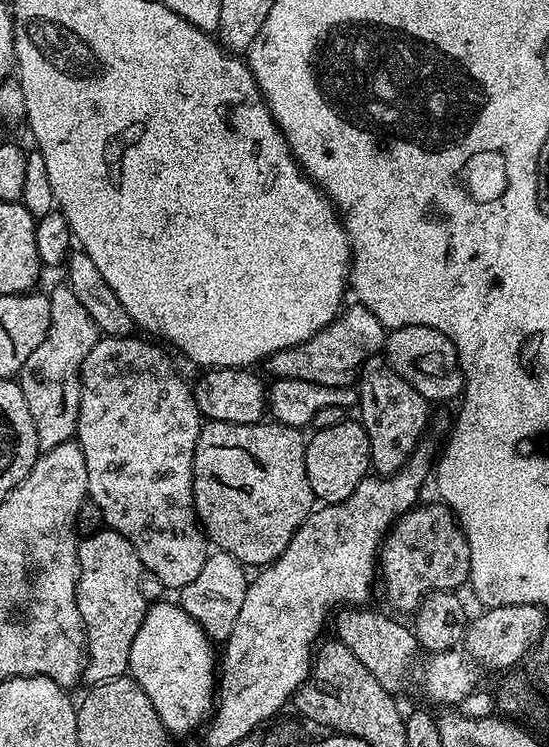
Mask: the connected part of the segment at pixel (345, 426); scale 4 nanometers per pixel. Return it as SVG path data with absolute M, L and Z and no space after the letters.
M351 418L342 419L334 426L313 431L311 433L312 436L309 435L307 437L306 478L310 482L310 490L313 497L324 504L337 504L346 498L350 498L350 494L354 494L356 487L364 481L365 476L369 475L370 469L373 467L374 461L370 438L366 438L364 425L355 419L352 420Z

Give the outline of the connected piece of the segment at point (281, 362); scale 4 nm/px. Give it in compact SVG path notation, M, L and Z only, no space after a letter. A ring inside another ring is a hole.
M359 302L349 303L339 316L333 318L318 334L310 337L305 344L296 344L268 357L269 377L278 380L301 380L318 382L318 386L346 388L353 383L354 373L372 356L384 352L386 329L366 306Z

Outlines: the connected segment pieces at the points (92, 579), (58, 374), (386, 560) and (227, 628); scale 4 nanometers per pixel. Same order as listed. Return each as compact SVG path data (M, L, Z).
M111 530L91 532L77 543L76 553L80 567L76 601L86 637L86 663L82 680L85 685L91 686L128 672L130 650L134 646L134 638L138 638L138 626L142 626L149 603L139 590L140 559L134 546L130 546L122 534Z
M61 284L48 294L50 300L50 330L42 345L34 350L20 367L16 381L26 399L41 451L69 443L76 433L81 404L80 372L86 355L97 344L100 331L67 284Z
M442 502L424 504L410 509L405 515L393 524L378 553L378 576L384 580L384 596L400 612L415 613L425 596L432 592L446 592L460 590L468 584L470 574L470 546L464 537L464 531L456 516Z
M209 551L206 562L199 572L198 578L185 588L179 589L178 603L202 626L202 630L213 642L223 642L234 630L234 622L238 622L238 610L242 610L242 598L246 598L246 590L250 579L245 565L235 560L228 552Z

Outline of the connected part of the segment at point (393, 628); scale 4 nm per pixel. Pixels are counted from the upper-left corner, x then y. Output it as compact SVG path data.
M344 606L335 613L334 624L336 620L335 639L343 642L346 647L354 654L354 658L358 658L358 662L362 662L362 666L366 666L366 670L370 670L370 674L374 674L374 678L378 678L378 682L385 690L393 694L400 694L404 688L404 683L408 680L408 671L412 668L412 655L418 652L416 643L416 634L411 627L399 624L396 620L391 620L388 616L383 616L380 612L368 611L362 606Z

